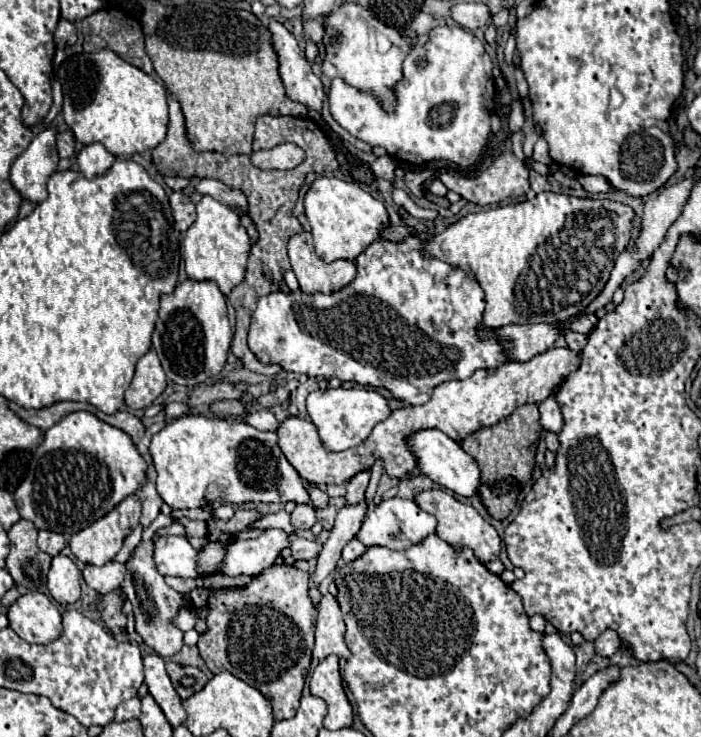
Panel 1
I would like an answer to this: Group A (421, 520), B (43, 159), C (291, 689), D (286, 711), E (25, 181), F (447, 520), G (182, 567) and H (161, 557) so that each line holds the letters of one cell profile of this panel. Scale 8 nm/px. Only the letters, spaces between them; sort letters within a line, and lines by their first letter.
A
B E
C D
F
G H

